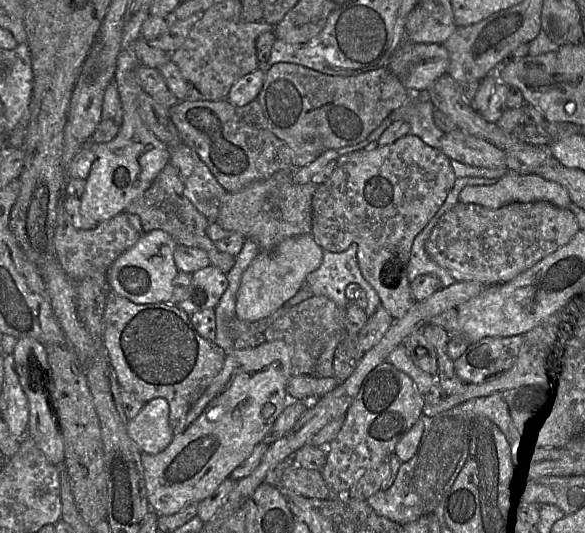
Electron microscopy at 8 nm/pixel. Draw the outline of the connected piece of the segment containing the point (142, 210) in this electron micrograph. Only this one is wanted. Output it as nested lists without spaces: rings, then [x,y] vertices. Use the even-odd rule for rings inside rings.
[[[171,163],[165,166],[146,191],[130,203],[125,212],[140,217],[145,233],[152,230],[163,230],[168,233],[178,245],[204,250],[210,259],[211,265],[218,267],[225,274],[227,274],[235,264],[235,257],[219,251],[207,235],[206,229],[210,222],[186,197],[180,172]]]

